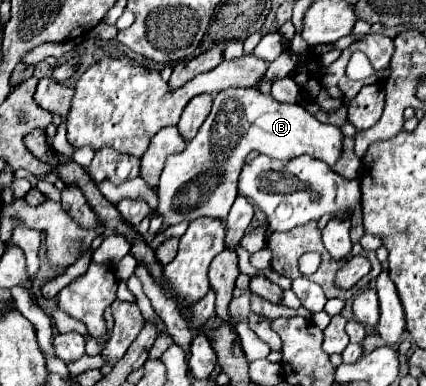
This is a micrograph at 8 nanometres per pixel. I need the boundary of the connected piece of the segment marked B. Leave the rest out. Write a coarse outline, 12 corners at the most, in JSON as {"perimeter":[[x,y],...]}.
{"perimeter":[[253,87],[167,157],[165,225],[225,219],[251,151],[335,165],[345,135]]}

